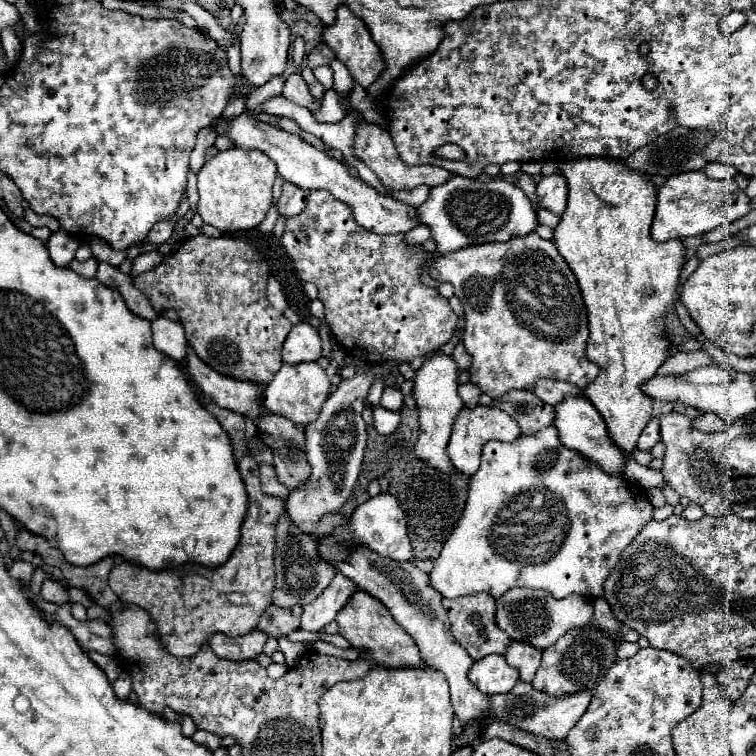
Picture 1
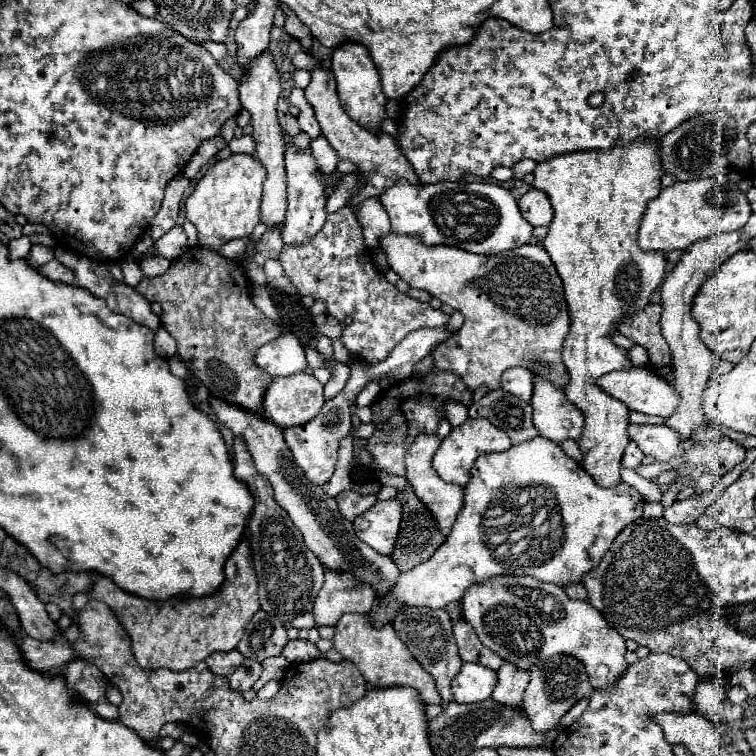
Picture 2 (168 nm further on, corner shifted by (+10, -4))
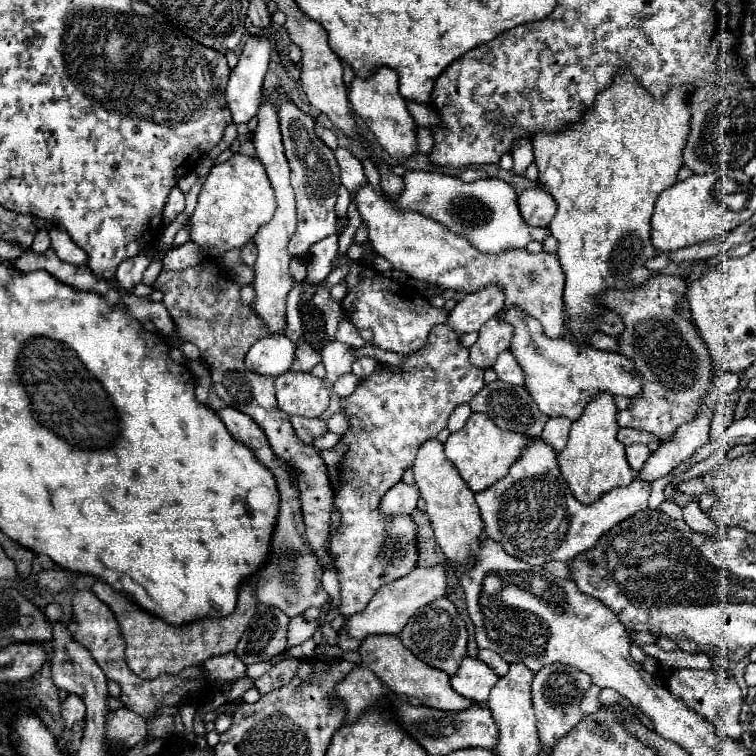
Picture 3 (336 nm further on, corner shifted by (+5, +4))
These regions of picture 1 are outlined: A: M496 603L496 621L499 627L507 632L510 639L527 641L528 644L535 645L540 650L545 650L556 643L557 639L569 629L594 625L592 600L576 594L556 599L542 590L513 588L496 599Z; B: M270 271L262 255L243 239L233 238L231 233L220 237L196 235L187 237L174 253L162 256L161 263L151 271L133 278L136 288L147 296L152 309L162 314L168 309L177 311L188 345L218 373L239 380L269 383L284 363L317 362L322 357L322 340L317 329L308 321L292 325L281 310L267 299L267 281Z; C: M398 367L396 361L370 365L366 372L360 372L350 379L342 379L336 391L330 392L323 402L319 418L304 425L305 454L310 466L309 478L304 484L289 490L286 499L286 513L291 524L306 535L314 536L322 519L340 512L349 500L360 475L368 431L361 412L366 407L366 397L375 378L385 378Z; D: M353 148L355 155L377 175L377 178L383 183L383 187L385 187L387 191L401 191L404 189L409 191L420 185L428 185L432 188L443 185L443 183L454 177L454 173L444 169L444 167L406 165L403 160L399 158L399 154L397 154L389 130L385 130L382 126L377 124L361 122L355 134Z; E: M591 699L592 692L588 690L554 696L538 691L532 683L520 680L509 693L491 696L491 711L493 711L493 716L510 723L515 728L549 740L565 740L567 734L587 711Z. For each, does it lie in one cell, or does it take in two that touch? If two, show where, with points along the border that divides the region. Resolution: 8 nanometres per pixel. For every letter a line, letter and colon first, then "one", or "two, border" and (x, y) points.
A: one
B: two, border (293, 325), (282, 342), (280, 354), (283, 361)
C: one
D: one
E: one

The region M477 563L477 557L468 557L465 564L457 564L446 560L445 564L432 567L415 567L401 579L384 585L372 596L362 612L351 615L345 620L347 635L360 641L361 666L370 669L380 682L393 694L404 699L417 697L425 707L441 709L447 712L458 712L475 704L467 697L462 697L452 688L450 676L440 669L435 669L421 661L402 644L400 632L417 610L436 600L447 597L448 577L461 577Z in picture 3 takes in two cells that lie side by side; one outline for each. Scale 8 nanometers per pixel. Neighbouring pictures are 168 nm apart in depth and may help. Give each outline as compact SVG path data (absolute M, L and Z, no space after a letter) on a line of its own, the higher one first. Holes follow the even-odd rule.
M470 556L465 564L446 560L445 564L433 565L432 567L415 567L401 579L394 580L378 589L362 612L347 618L344 626L347 635L362 642L362 639L369 635L399 634L417 610L425 607L428 603L447 597L446 588L449 585L448 577L450 575L459 578L462 574L467 573L475 563L477 563L477 557Z
M381 634L369 635L360 642L361 666L370 669L380 679L380 682L393 694L401 696L404 699L417 697L425 707L441 709L447 712L458 712L462 709L470 708L475 704L467 697L462 697L452 688L450 676L440 669L435 669L421 661L410 652L410 649L402 644L400 634Z

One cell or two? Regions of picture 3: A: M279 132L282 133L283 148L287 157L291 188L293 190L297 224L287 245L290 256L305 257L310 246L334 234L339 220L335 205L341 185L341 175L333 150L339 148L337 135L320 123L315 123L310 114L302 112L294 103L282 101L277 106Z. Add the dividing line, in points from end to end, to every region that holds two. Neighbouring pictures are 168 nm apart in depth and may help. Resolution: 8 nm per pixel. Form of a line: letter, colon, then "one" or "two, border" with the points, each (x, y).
A: two, border (315, 123), (315, 134), (332, 150)

